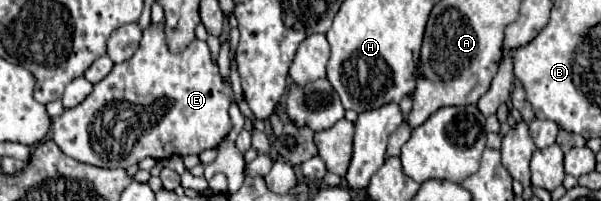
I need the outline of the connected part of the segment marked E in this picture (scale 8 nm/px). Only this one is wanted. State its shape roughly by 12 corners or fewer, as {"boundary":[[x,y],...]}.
{"boundary":[[163,24],[53,120],[73,160],[111,170],[201,154],[237,98],[207,42]]}

